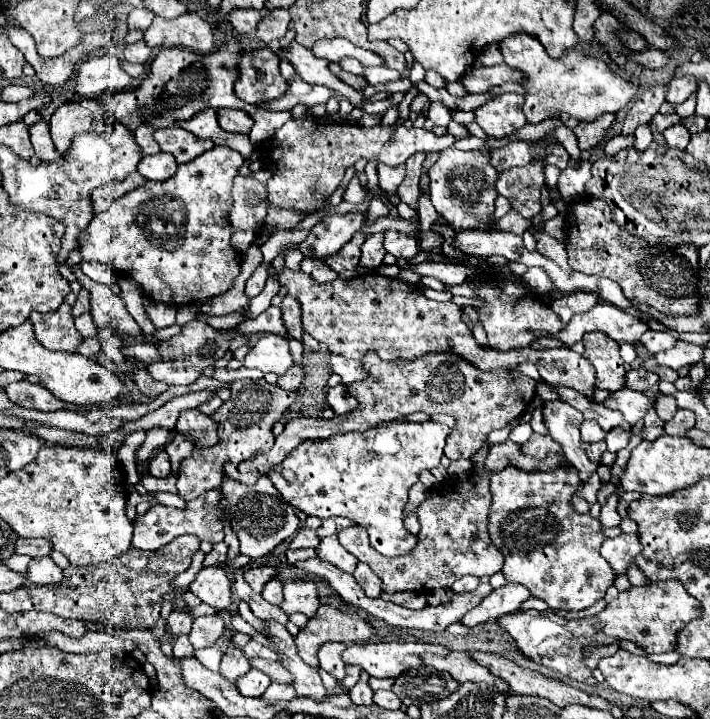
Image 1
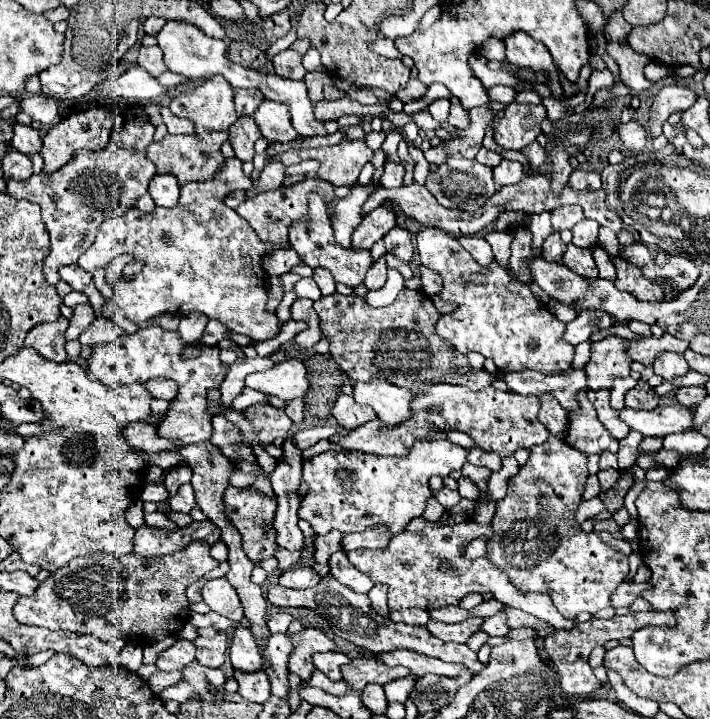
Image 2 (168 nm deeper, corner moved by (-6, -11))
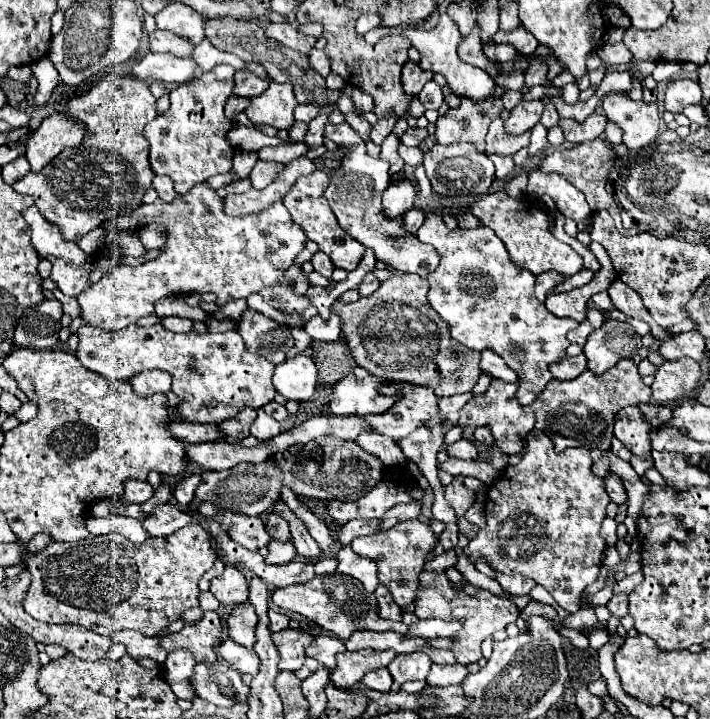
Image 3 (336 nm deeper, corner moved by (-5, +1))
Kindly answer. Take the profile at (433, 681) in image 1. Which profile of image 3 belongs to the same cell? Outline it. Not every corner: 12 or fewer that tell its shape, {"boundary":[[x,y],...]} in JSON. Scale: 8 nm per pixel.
{"boundary":[[434,664],[428,674],[428,686],[460,684],[466,666]]}

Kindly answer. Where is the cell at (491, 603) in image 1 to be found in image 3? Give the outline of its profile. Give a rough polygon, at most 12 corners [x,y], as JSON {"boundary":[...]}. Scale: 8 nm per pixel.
{"boundary":[[416,622],[420,638],[450,638],[462,622]]}

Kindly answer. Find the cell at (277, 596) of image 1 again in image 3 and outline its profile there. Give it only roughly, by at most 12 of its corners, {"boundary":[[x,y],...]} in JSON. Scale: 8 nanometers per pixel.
{"boundary":[[270,610],[270,632],[288,628],[288,616]]}

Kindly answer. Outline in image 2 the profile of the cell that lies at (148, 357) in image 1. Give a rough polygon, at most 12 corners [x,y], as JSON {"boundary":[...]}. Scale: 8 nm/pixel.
{"boundary":[[143,328],[93,346],[89,376],[109,386],[179,382],[157,436],[211,438],[207,390],[227,368],[217,346],[183,360],[177,332]]}

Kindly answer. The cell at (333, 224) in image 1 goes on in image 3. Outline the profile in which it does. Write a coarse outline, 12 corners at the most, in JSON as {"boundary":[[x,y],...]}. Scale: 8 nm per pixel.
{"boundary":[[404,178],[392,182],[384,196],[384,212],[400,218],[418,202],[418,188]]}

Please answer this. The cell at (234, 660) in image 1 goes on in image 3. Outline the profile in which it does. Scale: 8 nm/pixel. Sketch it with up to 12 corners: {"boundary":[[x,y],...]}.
{"boundary":[[250,602],[234,606],[226,624],[232,640],[256,642],[258,624]]}

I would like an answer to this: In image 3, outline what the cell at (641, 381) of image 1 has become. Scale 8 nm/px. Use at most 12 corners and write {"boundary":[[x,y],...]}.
{"boundary":[[662,404],[640,408],[650,428],[660,428],[672,420],[672,410]]}

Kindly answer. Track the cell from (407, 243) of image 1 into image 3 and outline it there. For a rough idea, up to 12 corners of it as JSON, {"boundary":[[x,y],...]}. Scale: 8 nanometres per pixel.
{"boundary":[[422,206],[404,214],[406,230],[416,232],[426,218]]}

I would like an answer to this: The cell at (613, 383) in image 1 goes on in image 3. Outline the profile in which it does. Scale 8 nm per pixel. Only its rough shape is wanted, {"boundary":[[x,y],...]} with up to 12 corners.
{"boundary":[[606,318],[588,336],[592,372],[632,358],[642,336],[626,322]]}

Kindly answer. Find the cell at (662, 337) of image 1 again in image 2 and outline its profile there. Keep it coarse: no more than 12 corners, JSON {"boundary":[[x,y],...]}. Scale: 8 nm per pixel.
{"boundary":[[661,352],[655,358],[655,374],[663,380],[683,376],[687,360],[677,352]]}

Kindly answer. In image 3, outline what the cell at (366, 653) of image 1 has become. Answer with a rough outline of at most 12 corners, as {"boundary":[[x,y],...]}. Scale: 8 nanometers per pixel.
{"boundary":[[356,650],[338,654],[330,680],[348,688],[374,668],[388,666],[396,652]]}

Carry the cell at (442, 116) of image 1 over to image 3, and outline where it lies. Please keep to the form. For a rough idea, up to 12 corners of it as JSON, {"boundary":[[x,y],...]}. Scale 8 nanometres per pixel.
{"boundary":[[434,80],[418,94],[424,108],[438,110],[444,102],[442,88]]}

